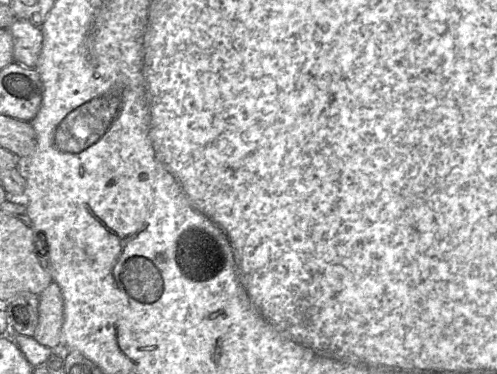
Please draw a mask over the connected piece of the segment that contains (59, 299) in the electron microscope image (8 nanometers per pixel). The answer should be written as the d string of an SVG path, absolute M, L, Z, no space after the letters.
M51 282L39 295L39 321L34 339L55 351L60 351L61 329L64 320L64 300L56 282Z

